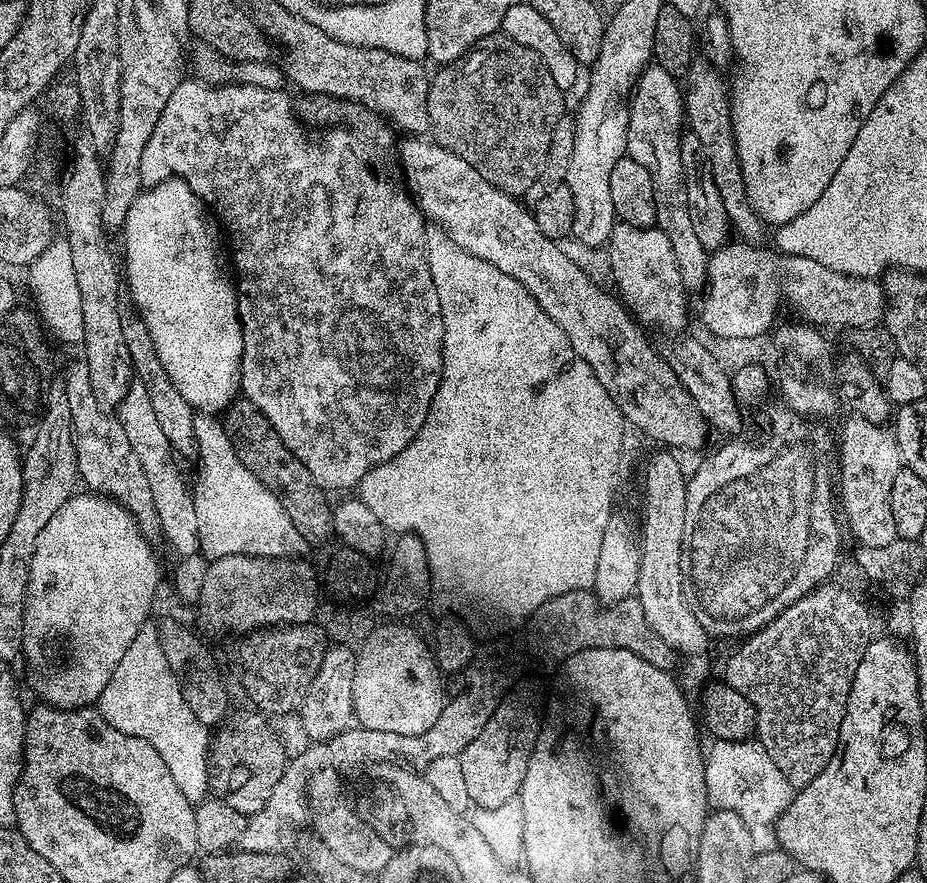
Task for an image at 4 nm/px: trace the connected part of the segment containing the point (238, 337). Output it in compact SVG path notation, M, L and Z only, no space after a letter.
M173 178L141 191L139 198L128 207L123 236L122 272L126 277L126 292L136 305L142 322L146 322L150 338L154 338L154 350L158 350L158 358L162 358L170 382L178 386L178 394L182 394L197 413L223 413L240 392L242 326L236 305L234 276L222 247L222 232L217 221L209 215L204 201L196 197L185 180Z

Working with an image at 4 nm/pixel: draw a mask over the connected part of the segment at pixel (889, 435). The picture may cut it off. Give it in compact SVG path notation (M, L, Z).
M848 418L844 424L844 429L841 430L840 436L838 432L838 462L840 458L840 470L838 466L838 498L842 503L843 513L848 514L848 522L852 526L852 532L857 536L861 541L859 542L863 547L866 548L877 548L878 546L890 546L890 542L894 542L898 539L896 534L896 527L894 526L894 514L890 510L890 489L894 487L894 478L898 475L898 470L902 466L902 461L900 459L900 451L896 445L896 438L891 427L885 426L884 424L875 424L869 420L861 420L859 418Z

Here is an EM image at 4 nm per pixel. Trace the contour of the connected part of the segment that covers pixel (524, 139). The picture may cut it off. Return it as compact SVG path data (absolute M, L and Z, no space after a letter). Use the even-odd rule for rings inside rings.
M503 34L488 36L480 41L467 56L453 64L445 64L435 69L428 82L428 126L435 143L441 144L450 154L470 162L490 186L502 190L508 196L527 197L532 183L544 169L546 154L550 150L550 134L558 118L566 115L565 93L550 78L550 70L526 46L518 46L514 38Z

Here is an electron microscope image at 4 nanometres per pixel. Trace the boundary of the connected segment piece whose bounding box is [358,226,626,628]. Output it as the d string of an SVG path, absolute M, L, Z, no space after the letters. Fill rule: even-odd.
M439 226L425 227L424 237L426 238L426 258L430 262L430 278L434 278L434 290L438 290L438 302L442 306L442 322L444 323L444 369L438 386L438 394L434 394L434 402L426 414L426 422L422 426L422 430L418 430L418 434L410 442L410 446L406 446L406 450L402 450L394 458L374 466L374 470L370 470L366 474L366 478L360 480L358 499L366 502L366 506L370 506L370 510L374 510L378 522L390 526L393 533L413 532L420 538L420 541L426 546L426 556L430 566L430 574L432 575L432 586L437 593L441 592L442 595L449 596L454 603L461 604L470 615L476 616L476 620L480 624L493 624L496 628L508 628L511 624L518 623L517 625L519 625L521 622L527 621L528 617L533 612L537 612L550 598L573 592L579 588L585 590L592 588L594 570L598 570L598 554L602 551L602 534L606 534L606 526L614 514L612 503L616 500L616 487L620 484L620 451L624 448L626 421L620 412L619 406L614 402L614 398L610 398L606 386L602 386L602 382L598 382L594 370L590 370L590 366L574 350L574 346L570 346L570 338L566 338L566 334L562 334L562 330L556 325L554 318L550 318L550 314L546 314L546 310L542 310L542 306L538 306L538 302L517 280L512 278L510 274L504 274L502 270L498 270L498 266L494 266L490 262L484 262L482 258L470 254L462 246L455 244L446 235L443 228Z

